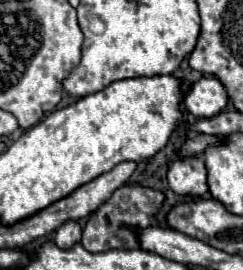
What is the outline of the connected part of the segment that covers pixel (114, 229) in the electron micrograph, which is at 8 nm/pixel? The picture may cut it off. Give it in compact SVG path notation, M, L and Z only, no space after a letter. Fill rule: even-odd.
M121 186L97 212L91 214L85 230L83 230L83 248L89 252L105 252L105 250L113 250L113 248L125 248L131 250L135 248L135 232L125 228L125 226L135 226L137 228L145 228L151 224L157 224L151 216L153 212L163 204L165 196L161 192L155 190L145 190L141 186Z

